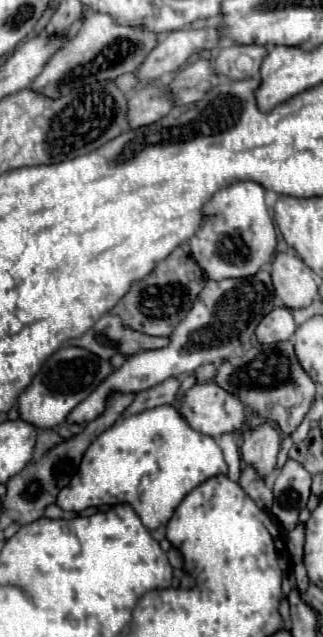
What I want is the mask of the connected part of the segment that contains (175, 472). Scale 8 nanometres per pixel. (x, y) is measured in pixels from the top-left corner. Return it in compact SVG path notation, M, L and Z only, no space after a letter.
M163 404L115 422L83 454L79 472L59 492L57 506L81 512L89 506L127 502L149 530L165 526L181 500L203 480L227 474L223 452L211 436L195 432L179 410Z

